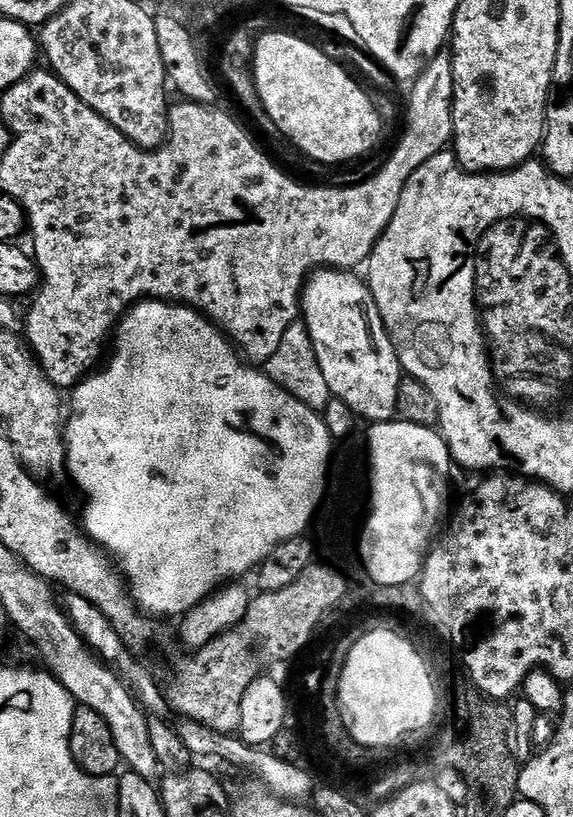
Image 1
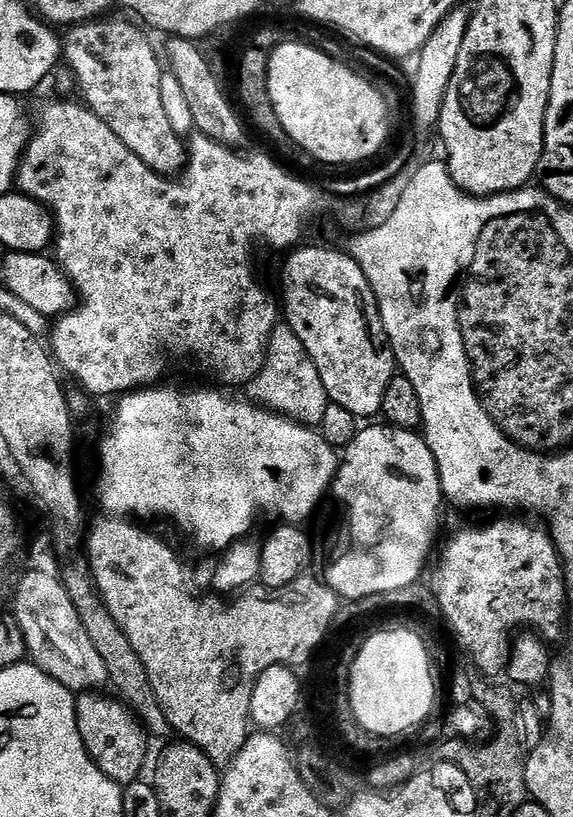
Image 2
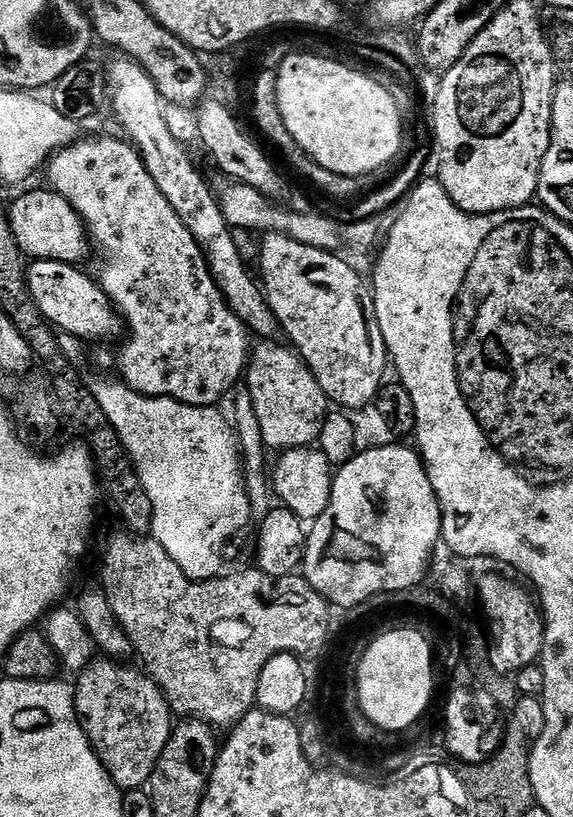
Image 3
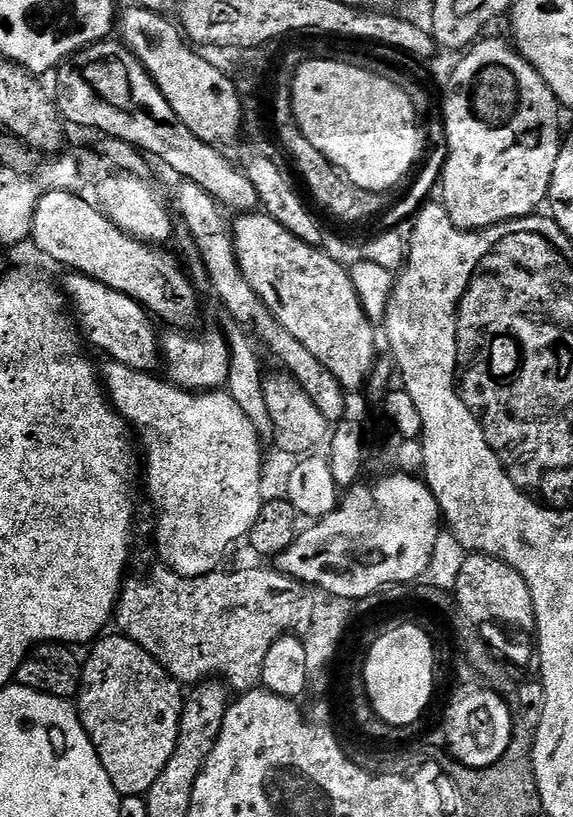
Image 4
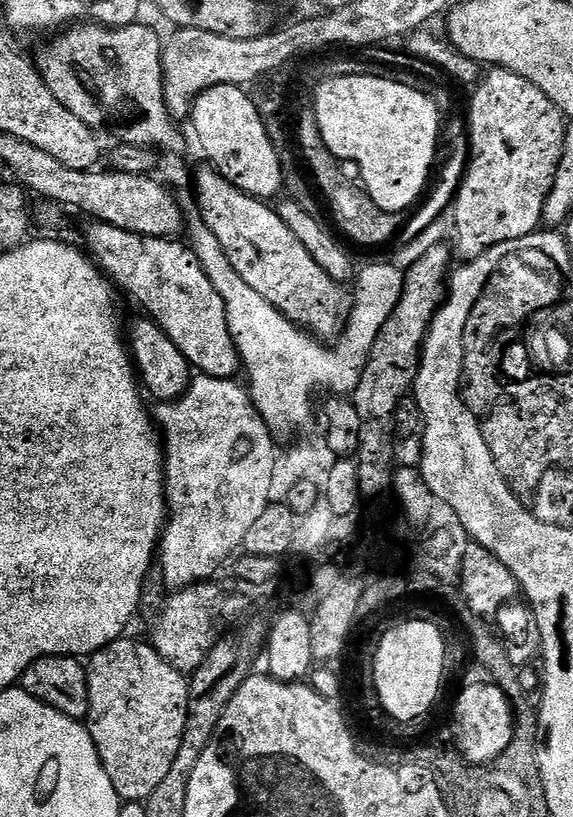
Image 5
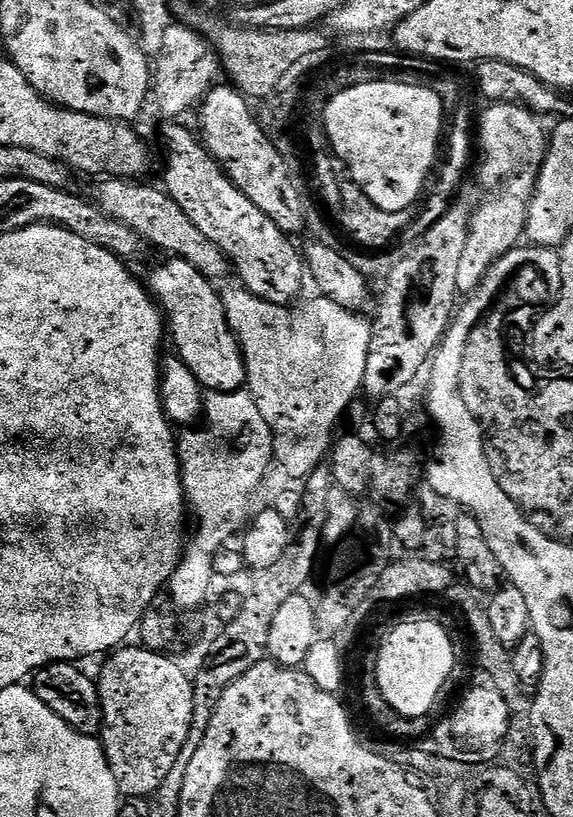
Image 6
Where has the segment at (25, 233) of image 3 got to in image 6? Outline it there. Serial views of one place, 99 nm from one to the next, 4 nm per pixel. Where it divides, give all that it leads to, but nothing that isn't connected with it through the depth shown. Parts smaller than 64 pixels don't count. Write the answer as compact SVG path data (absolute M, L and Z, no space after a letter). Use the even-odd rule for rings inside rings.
M168 258L168 261L165 264L160 264L157 266L156 269L153 270L152 273L149 274L148 280L146 279L147 287L150 289L151 295L155 297L158 301L163 315L166 317L166 324L167 327L170 329L170 340L176 343L175 351L178 353L181 360L186 362L186 366L188 369L194 374L194 378L198 378L198 382L204 389L208 392L238 392L241 391L245 387L247 378L248 378L248 371L246 370L246 366L244 365L244 354L240 351L240 342L236 339L235 333L232 332L232 328L228 325L228 318L226 316L226 310L224 309L224 301L222 299L221 293L218 291L216 292L217 285L213 283L212 280L208 279L202 273L199 273L198 270L194 268L190 264L190 262L184 259L177 259L177 258Z

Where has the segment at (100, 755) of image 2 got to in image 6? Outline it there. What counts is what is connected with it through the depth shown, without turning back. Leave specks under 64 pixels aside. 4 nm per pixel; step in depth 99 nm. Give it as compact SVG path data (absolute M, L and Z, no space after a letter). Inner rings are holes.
M121 646L107 657L104 669L98 675L100 689L100 705L104 715L104 724L98 737L104 746L104 753L110 762L110 770L114 774L114 782L118 782L121 797L151 797L153 792L166 782L166 774L174 770L174 762L178 762L178 754L182 754L182 746L186 746L186 738L192 729L194 718L193 677L182 674L178 670L175 659L163 652L152 652L143 646L128 648Z

